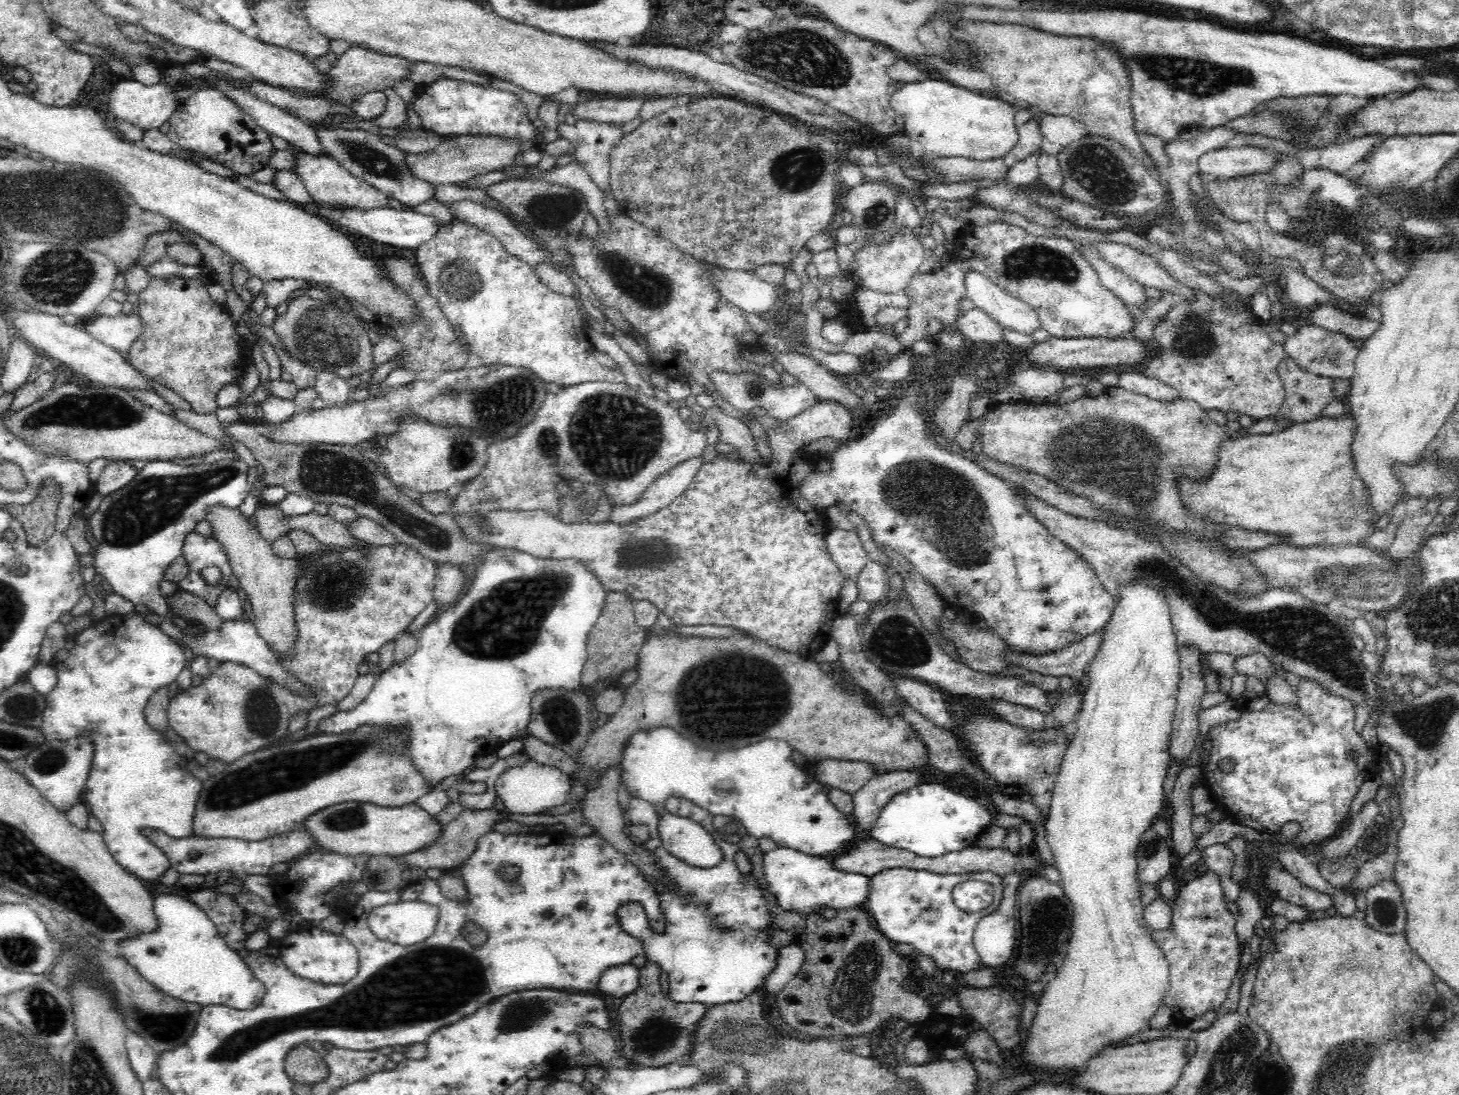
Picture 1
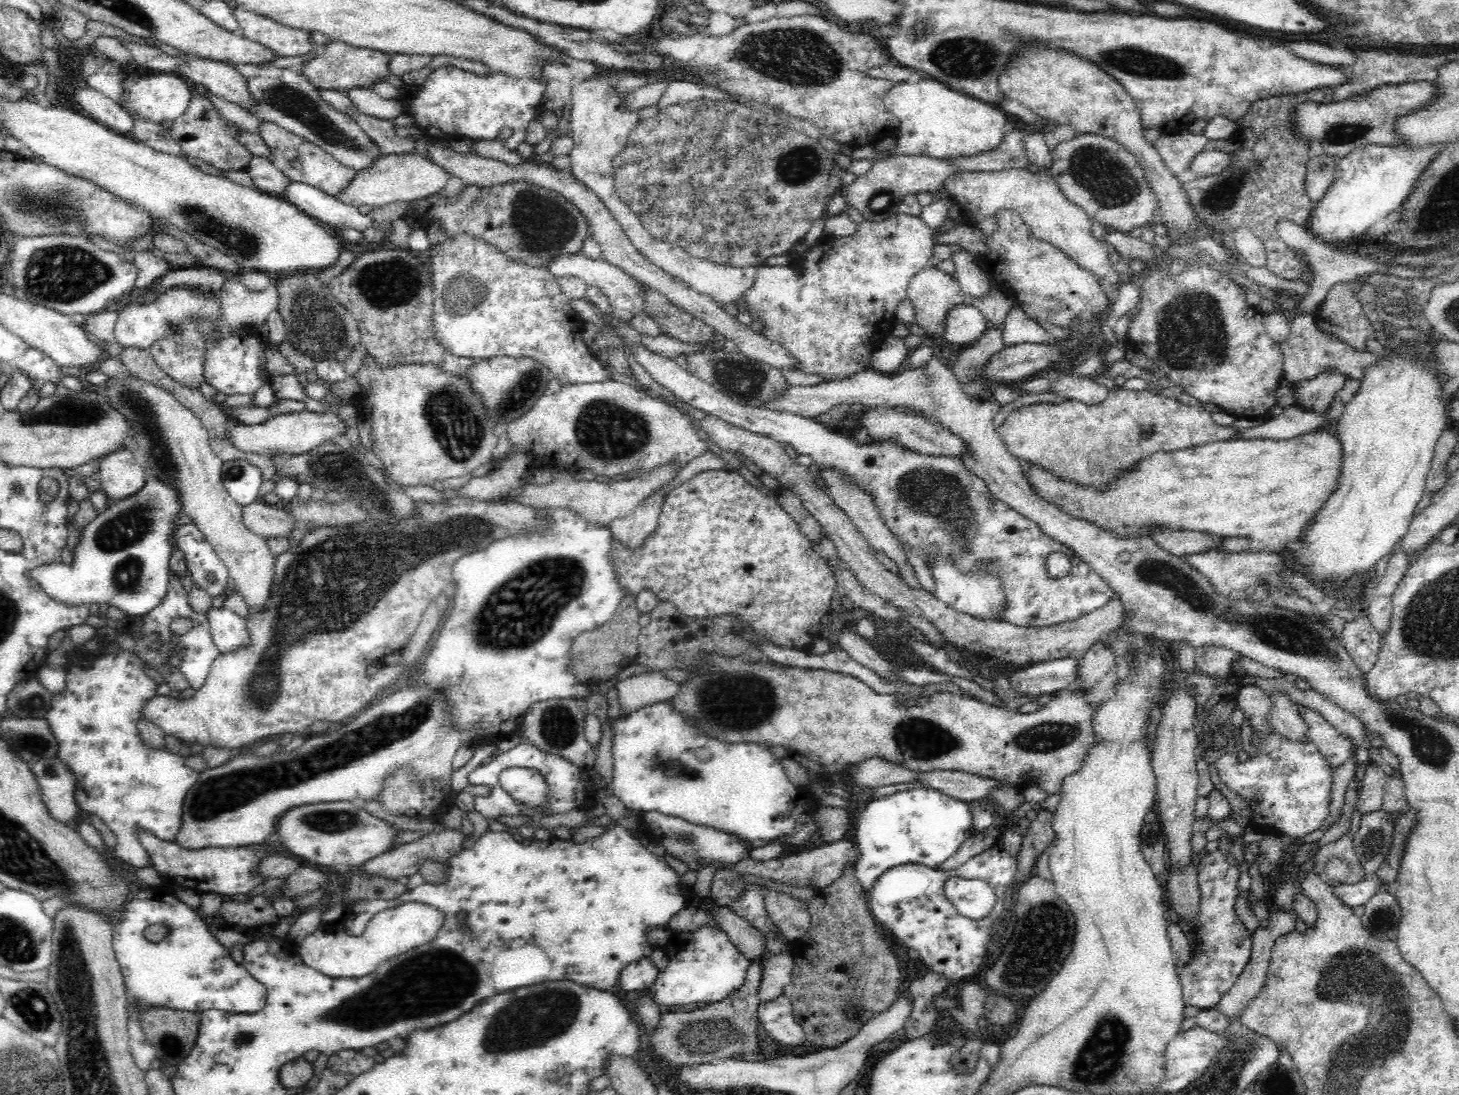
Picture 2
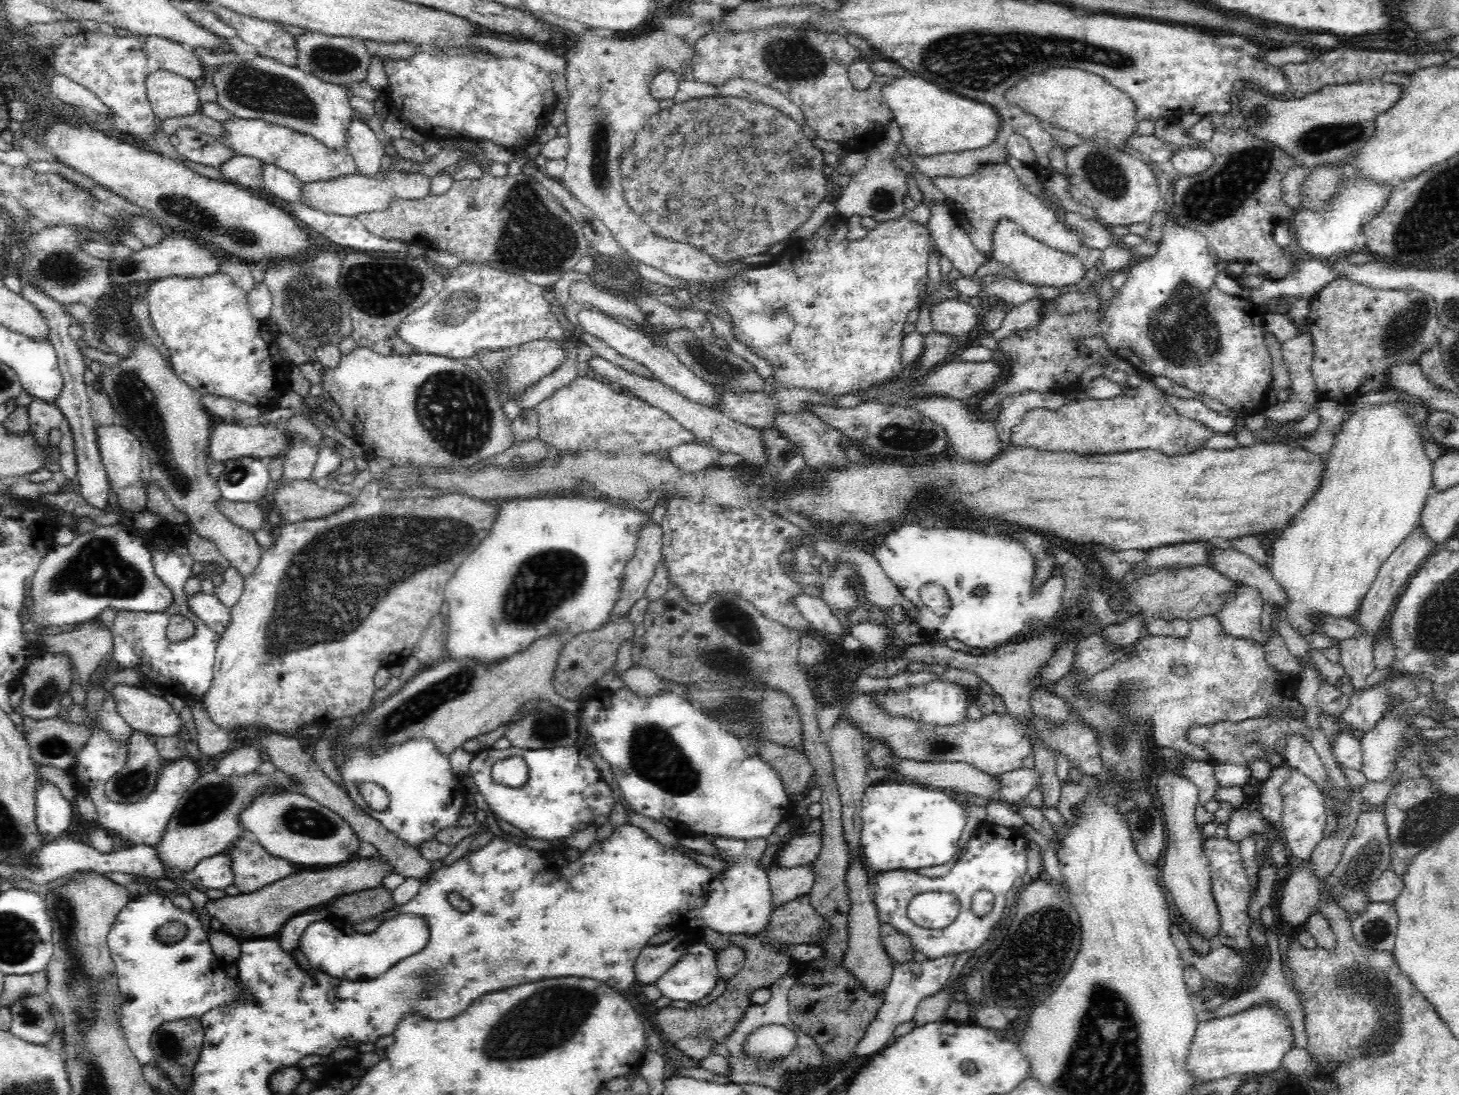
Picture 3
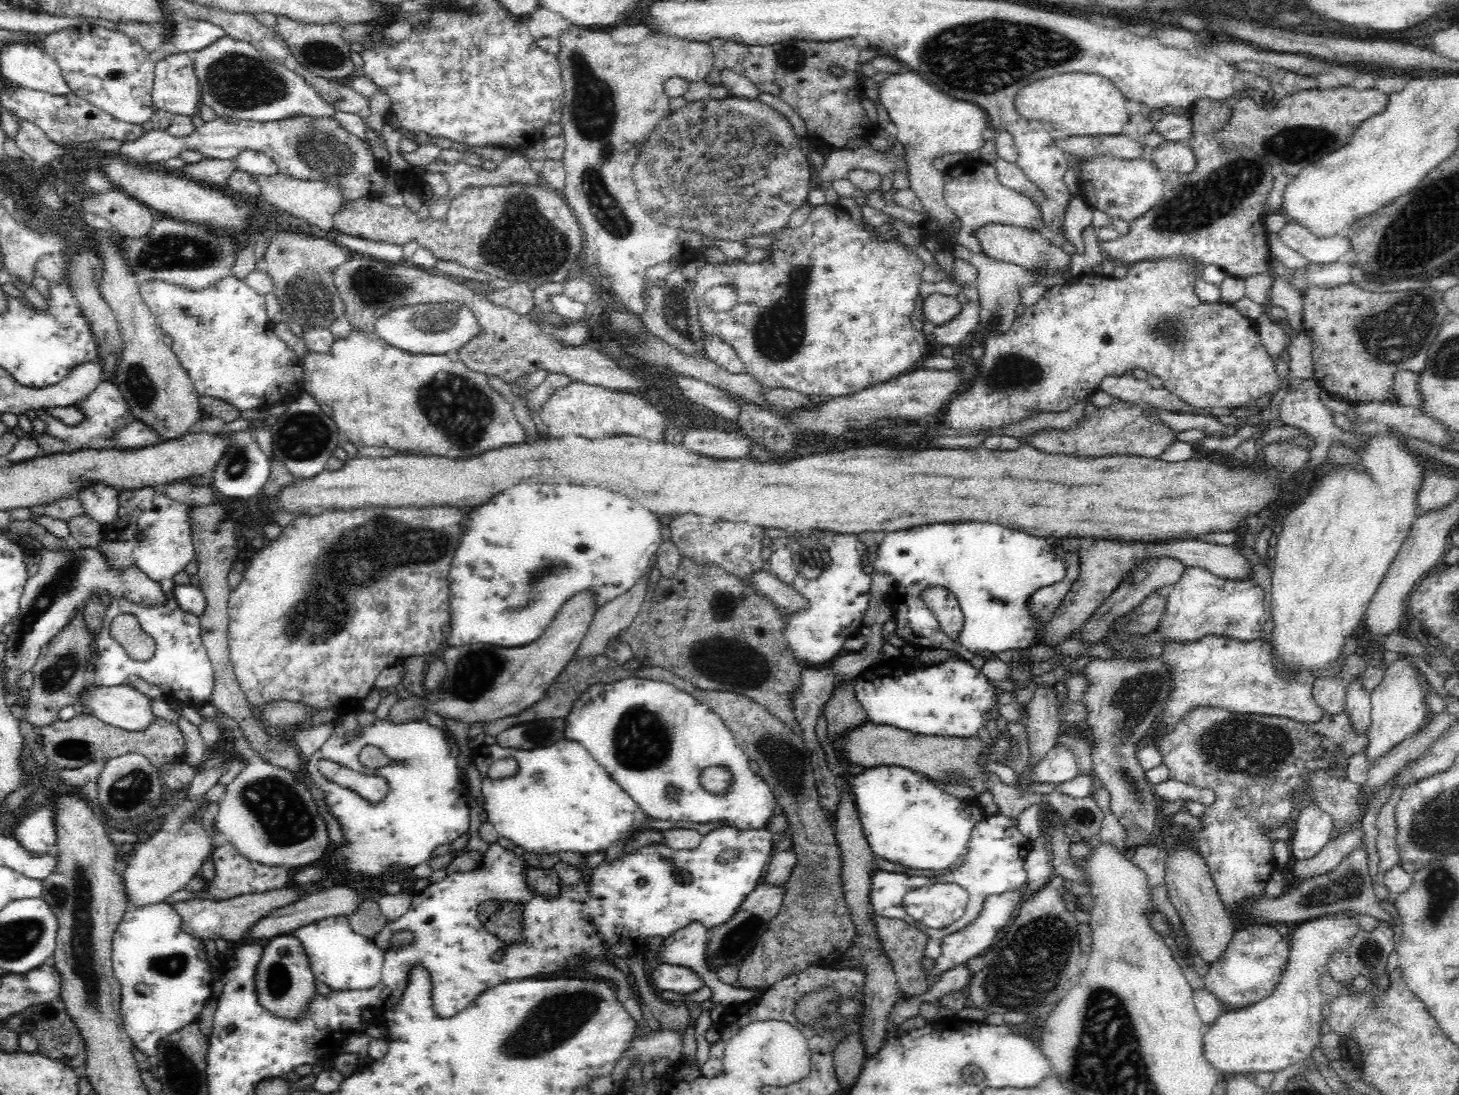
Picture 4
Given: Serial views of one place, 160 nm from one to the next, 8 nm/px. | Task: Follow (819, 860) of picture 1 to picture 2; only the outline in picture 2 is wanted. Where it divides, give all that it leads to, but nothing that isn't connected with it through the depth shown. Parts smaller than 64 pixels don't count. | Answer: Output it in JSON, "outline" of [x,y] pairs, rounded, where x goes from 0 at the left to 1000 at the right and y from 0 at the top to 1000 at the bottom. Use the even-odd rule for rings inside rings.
{"outline":[[[635,720],[598,728],[594,738],[591,740],[586,756],[587,774],[589,776],[588,785],[586,787],[587,803],[594,815],[607,795],[614,791],[629,789],[639,794],[644,794],[646,787],[651,784],[661,768],[669,761],[667,759],[666,741],[664,740],[663,734],[646,723]]]}

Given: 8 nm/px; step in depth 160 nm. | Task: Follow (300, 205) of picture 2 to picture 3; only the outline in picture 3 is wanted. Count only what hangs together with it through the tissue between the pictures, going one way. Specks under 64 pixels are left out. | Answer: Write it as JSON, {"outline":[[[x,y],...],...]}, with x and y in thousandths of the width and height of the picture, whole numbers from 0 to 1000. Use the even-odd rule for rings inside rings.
{"outline":[[[179,148],[180,169],[179,174],[191,179],[197,184],[204,184],[207,167],[203,160],[188,153],[184,148]]]}

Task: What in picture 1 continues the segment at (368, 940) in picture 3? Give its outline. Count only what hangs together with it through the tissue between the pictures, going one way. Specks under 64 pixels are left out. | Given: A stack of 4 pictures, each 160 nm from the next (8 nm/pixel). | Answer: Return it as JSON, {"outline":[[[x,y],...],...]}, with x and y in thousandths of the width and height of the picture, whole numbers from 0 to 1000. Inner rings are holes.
{"outline":[[[282,822],[256,829],[252,845],[260,860],[283,864],[297,853],[300,837],[300,827]],[[212,847],[201,848],[192,858],[193,878],[203,892],[215,895],[220,899],[237,899],[245,890],[246,885],[245,867],[234,853],[231,855],[223,848]]]}

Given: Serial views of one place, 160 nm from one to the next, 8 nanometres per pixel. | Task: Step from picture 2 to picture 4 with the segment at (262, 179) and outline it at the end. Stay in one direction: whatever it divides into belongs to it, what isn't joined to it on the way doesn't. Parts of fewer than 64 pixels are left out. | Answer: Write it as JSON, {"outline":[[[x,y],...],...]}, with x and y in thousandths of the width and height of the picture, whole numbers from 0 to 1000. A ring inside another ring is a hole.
{"outline":[[[141,145],[132,150],[127,149],[124,155],[125,160],[129,160],[134,167],[141,166],[154,171],[155,163],[162,156],[161,146]]]}

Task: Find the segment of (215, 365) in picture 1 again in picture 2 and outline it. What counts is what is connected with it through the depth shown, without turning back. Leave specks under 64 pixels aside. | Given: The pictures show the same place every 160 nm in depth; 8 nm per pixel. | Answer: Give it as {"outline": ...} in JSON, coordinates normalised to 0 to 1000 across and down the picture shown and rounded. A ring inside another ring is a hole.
{"outline":[[[129,289],[126,292],[126,296],[122,299],[121,305],[108,311],[101,320],[104,328],[107,330],[107,333],[115,344],[119,345],[129,355],[135,355],[136,352],[140,351],[141,307],[135,301],[135,296],[132,295],[132,290]]]}

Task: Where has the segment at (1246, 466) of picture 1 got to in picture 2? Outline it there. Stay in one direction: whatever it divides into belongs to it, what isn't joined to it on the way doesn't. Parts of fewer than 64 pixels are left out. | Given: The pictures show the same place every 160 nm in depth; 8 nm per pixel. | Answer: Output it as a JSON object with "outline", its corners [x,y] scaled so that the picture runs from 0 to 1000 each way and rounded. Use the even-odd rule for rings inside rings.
{"outline":[[[903,391],[900,395],[893,396],[891,398],[889,398],[888,400],[884,401],[884,402],[866,402],[866,401],[859,401],[859,402],[851,402],[851,401],[843,401],[841,403],[835,403],[835,404],[830,404],[824,407],[819,407],[816,410],[812,410],[808,412],[803,412],[803,413],[792,413],[790,415],[788,415],[787,418],[782,419],[781,422],[779,422],[779,426],[776,426],[776,427],[781,427],[781,429],[779,429],[779,433],[776,433],[776,437],[770,437],[770,440],[768,440],[768,444],[765,444],[765,447],[759,447],[759,451],[748,451],[748,447],[743,447],[743,446],[740,446],[740,444],[735,444],[735,440],[727,440],[727,437],[721,437],[721,432],[717,433],[717,428],[713,425],[710,425],[709,423],[705,423],[703,428],[705,428],[705,433],[703,433],[703,435],[705,435],[705,440],[706,440],[706,444],[707,444],[707,448],[711,452],[711,454],[717,456],[719,459],[721,459],[723,463],[727,464],[727,466],[732,466],[732,469],[735,469],[735,471],[737,471],[737,473],[746,473],[746,476],[748,478],[754,479],[754,480],[762,480],[762,482],[759,482],[759,485],[761,487],[765,486],[765,490],[788,490],[788,488],[789,487],[789,484],[785,484],[787,480],[794,480],[794,483],[801,483],[802,485],[817,485],[817,486],[824,486],[824,487],[828,487],[829,489],[833,489],[838,490],[838,493],[836,493],[836,497],[833,497],[832,499],[832,503],[835,503],[835,505],[840,505],[840,506],[845,506],[845,505],[850,505],[850,504],[858,504],[858,505],[875,505],[878,502],[880,502],[880,499],[883,497],[883,495],[890,495],[891,493],[891,489],[892,489],[892,484],[894,484],[897,481],[897,479],[899,476],[899,471],[902,470],[902,468],[907,462],[907,458],[909,458],[909,455],[916,447],[916,444],[917,444],[917,434],[918,434],[919,429],[919,419],[920,419],[920,408],[918,408],[918,402],[917,399],[916,399],[916,396],[914,393],[910,393],[909,391]]]}

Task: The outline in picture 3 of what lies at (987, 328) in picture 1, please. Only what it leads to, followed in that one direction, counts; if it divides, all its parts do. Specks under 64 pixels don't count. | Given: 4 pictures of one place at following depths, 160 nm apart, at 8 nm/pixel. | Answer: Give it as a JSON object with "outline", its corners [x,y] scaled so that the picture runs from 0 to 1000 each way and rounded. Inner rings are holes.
{"outline":[[[656,272],[644,274],[637,282],[639,303],[648,305],[654,310],[663,308],[666,300],[672,296],[672,283],[665,277],[657,275]]]}

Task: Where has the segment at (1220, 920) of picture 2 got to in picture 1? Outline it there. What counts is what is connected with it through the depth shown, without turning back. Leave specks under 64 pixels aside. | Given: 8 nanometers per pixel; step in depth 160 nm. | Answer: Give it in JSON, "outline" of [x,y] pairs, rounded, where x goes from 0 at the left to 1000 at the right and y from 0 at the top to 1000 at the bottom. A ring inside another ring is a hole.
{"outline":[[[828,795],[822,802],[814,805],[807,814],[806,821],[803,826],[803,849],[792,850],[789,853],[794,865],[796,867],[798,877],[801,879],[801,904],[797,917],[804,923],[804,932],[814,935],[821,926],[825,926],[828,922],[837,921],[842,910],[842,904],[844,895],[847,891],[850,880],[850,859],[846,850],[847,837],[844,834],[840,819],[838,805],[832,796]]]}

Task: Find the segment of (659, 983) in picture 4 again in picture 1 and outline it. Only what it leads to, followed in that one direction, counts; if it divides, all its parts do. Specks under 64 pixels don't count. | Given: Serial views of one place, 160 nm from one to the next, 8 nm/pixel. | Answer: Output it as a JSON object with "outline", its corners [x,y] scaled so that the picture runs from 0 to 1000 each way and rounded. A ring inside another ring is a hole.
{"outline":[[[433,728],[432,738],[428,745],[432,767],[435,773],[448,780],[456,796],[456,804],[465,809],[465,815],[456,813],[448,805],[452,820],[453,835],[456,837],[454,851],[448,851],[439,826],[428,826],[423,832],[426,847],[441,863],[443,879],[452,880],[457,889],[459,906],[458,911],[464,916],[478,915],[485,918],[496,918],[507,915],[515,906],[520,906],[522,893],[532,882],[533,866],[526,860],[526,849],[529,849],[529,835],[524,813],[517,800],[513,804],[506,797],[504,789],[507,773],[498,769],[488,753],[487,742],[480,740],[472,730],[459,728],[456,740],[481,753],[493,774],[495,784],[492,791],[478,793],[463,784],[455,775],[452,763],[451,741],[441,730]]]}

